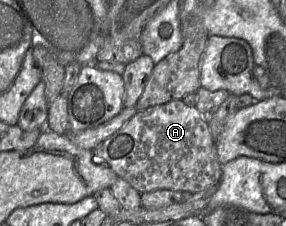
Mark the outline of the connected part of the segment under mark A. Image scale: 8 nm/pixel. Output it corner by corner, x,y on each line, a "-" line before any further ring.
182,99
138,111
93,153
96,162
108,166
141,194
155,190
197,193
217,187
221,179
222,168
208,122

